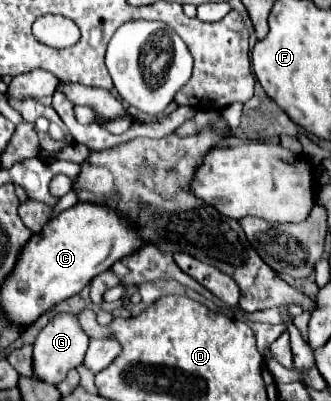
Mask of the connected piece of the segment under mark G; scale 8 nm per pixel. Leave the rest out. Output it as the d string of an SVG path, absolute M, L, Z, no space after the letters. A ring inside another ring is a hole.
M57 313L39 333L35 345L33 345L33 365L35 365L35 377L45 379L49 383L59 383L65 379L67 371L73 367L79 367L83 363L85 351L89 347L89 337L83 331L83 327L77 321L77 315L73 313Z

